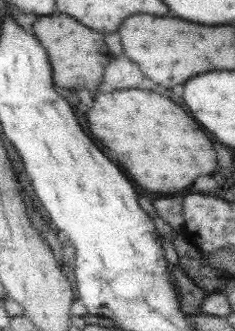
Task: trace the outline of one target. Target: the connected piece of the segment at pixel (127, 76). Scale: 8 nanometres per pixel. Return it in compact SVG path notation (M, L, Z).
M115 57L103 70L103 83L98 91L109 93L113 89L131 89L141 83L143 75L135 63L131 63L127 57Z

